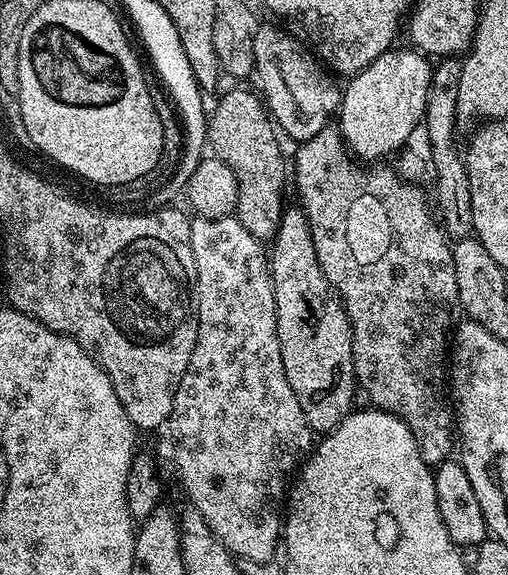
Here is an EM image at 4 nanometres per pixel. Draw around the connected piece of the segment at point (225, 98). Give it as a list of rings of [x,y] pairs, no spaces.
[[[232,89],[220,97],[216,106],[211,106],[210,116],[206,121],[206,145],[211,156],[217,157],[230,171],[234,171],[234,179],[238,179],[238,203],[236,204],[235,216],[262,243],[276,236],[278,223],[283,217],[286,208],[284,201],[284,165],[286,158],[278,149],[278,142],[274,139],[272,130],[273,120],[266,110],[265,102],[255,93],[248,89]]]

